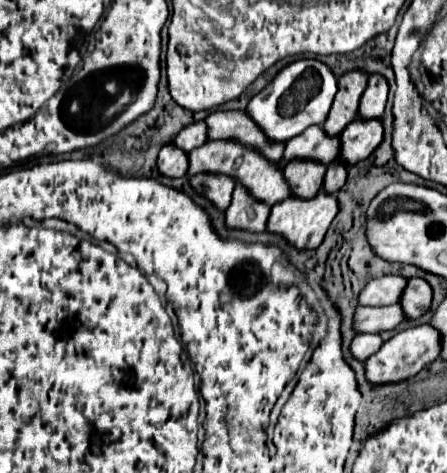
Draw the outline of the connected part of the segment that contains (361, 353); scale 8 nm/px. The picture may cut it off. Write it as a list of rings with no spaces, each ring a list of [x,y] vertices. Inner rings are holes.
[[[359,334],[353,338],[349,350],[351,350],[353,358],[365,362],[371,354],[375,354],[381,348],[381,344],[383,344],[383,340],[379,334]]]

